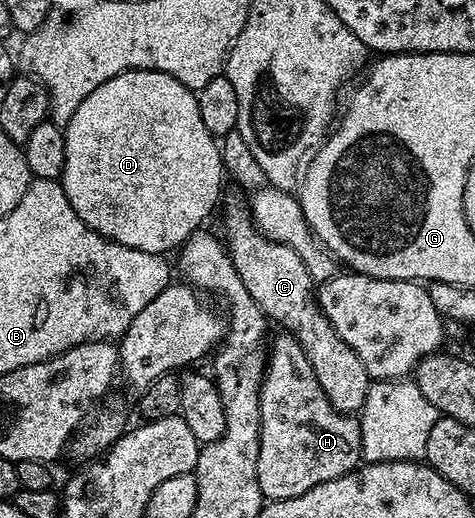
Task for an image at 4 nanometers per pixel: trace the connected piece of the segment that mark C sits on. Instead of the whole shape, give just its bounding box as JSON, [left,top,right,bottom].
[224,206,372,416]

